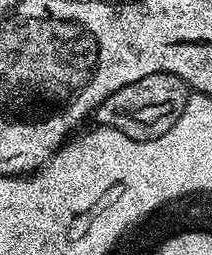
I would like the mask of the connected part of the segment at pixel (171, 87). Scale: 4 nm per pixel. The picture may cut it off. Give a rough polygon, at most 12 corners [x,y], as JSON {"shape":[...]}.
{"shape":[[160,72],[113,91],[100,127],[154,141],[178,120],[191,90]]}

